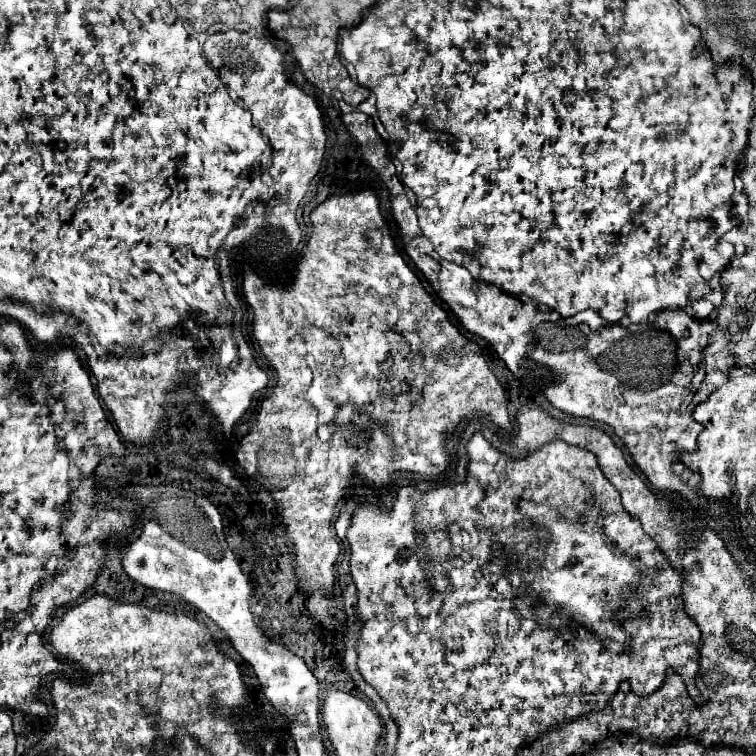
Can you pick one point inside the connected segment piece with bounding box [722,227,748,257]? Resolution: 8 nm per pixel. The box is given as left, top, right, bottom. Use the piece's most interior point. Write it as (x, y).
(735, 236)

